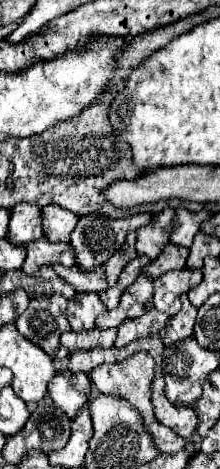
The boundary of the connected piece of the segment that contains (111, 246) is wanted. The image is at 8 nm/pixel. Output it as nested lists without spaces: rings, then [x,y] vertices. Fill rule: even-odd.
[[[90,214],[90,216],[82,216],[80,222],[76,224],[74,232],[72,232],[72,248],[74,248],[74,254],[78,256],[76,260],[76,266],[82,268],[84,272],[90,272],[98,266],[104,266],[104,262],[114,254],[118,252],[118,248],[122,248],[122,244],[126,242],[126,236],[128,232],[136,232],[138,228],[142,228],[144,224],[150,222],[150,214],[136,214],[136,216],[130,216],[130,218],[124,218],[124,220],[114,220],[114,218],[108,218],[108,216],[100,216],[100,214]]]

